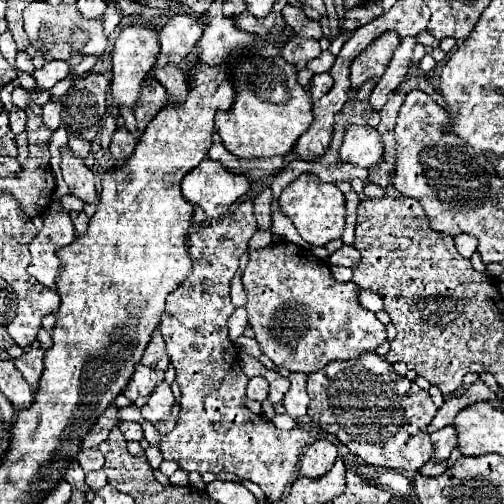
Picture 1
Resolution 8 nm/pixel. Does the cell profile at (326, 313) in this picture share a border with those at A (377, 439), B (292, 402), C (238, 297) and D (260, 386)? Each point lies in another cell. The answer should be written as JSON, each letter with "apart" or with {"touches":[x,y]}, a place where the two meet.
{"A":{"touches":[341,359]},"B":{"touches":[300,372]},"C":{"touches":[243,290]},"D":"apart"}

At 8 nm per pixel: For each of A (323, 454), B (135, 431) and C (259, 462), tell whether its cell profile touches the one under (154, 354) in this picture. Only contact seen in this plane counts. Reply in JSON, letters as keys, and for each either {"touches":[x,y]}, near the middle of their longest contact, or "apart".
{"A":"apart","B":"apart","C":{"touches":[164,345]}}

